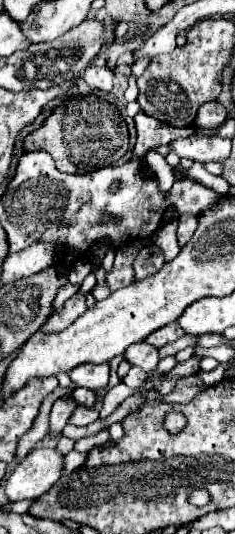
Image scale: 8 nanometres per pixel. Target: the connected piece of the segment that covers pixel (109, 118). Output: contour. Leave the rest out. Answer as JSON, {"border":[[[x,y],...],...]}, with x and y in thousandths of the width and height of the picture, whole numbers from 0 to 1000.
{"border":[[[336,176],[260,187],[260,195],[234,199],[217,217],[200,217],[183,236],[140,243],[98,262],[106,285],[149,281],[209,285],[243,307],[243,318],[285,326],[370,326],[447,311],[481,311],[532,292],[540,273],[549,273],[549,243],[498,199],[396,176],[370,180]]]}

